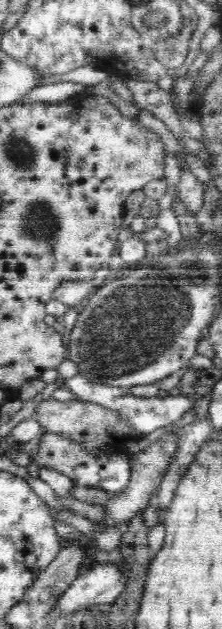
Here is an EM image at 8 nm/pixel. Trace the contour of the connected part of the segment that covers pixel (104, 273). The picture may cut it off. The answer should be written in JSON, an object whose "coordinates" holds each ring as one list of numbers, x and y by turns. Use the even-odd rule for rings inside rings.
{"coordinates":[[106,261,102,268,99,268,97,276,92,278,92,280,78,280,60,284,54,290,53,298,70,307,79,307,98,285,102,285,105,279,110,279,113,276,108,266,110,264]]}

